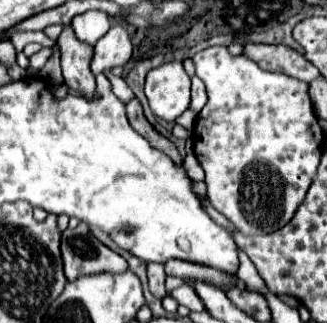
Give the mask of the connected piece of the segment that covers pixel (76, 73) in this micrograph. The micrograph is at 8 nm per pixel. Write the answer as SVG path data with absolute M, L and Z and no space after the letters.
M72 25L64 27L64 31L60 33L56 43L60 45L60 53L62 53L64 83L70 89L82 91L86 97L90 97L96 89L94 73L90 71L90 61L92 61L92 55L94 55L94 47L90 43L80 41L74 35Z

